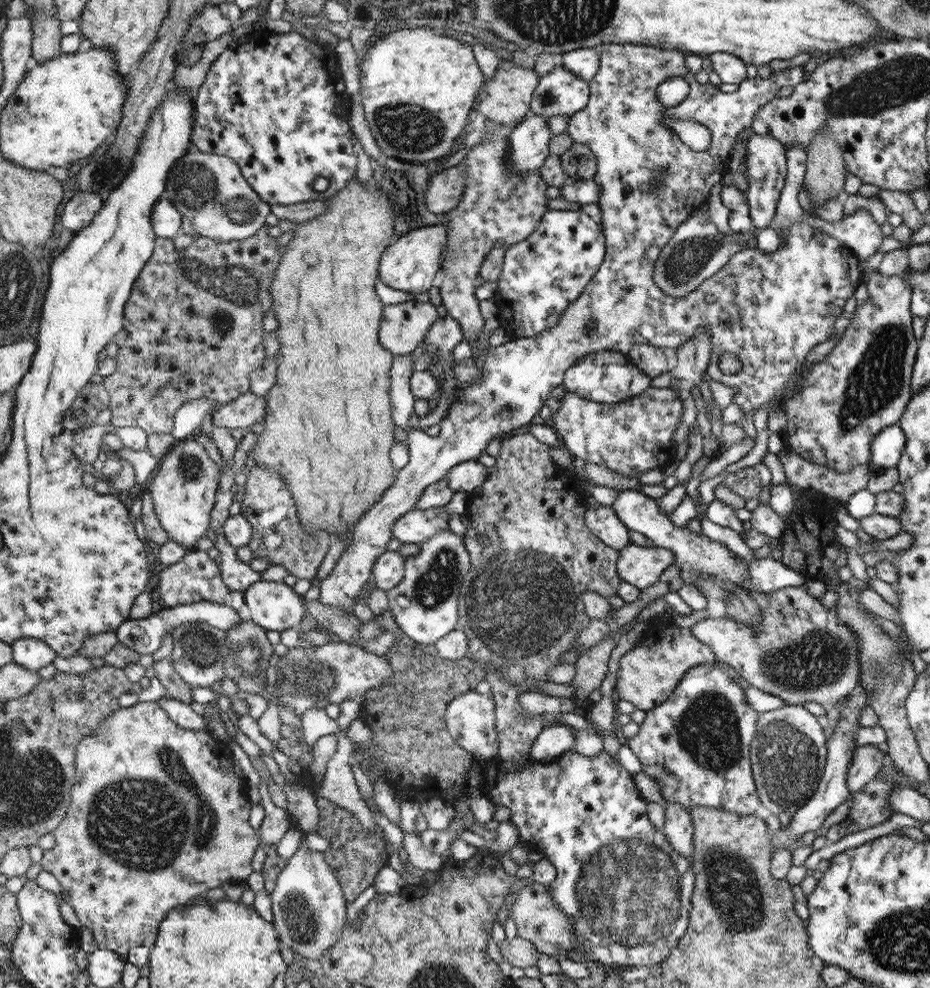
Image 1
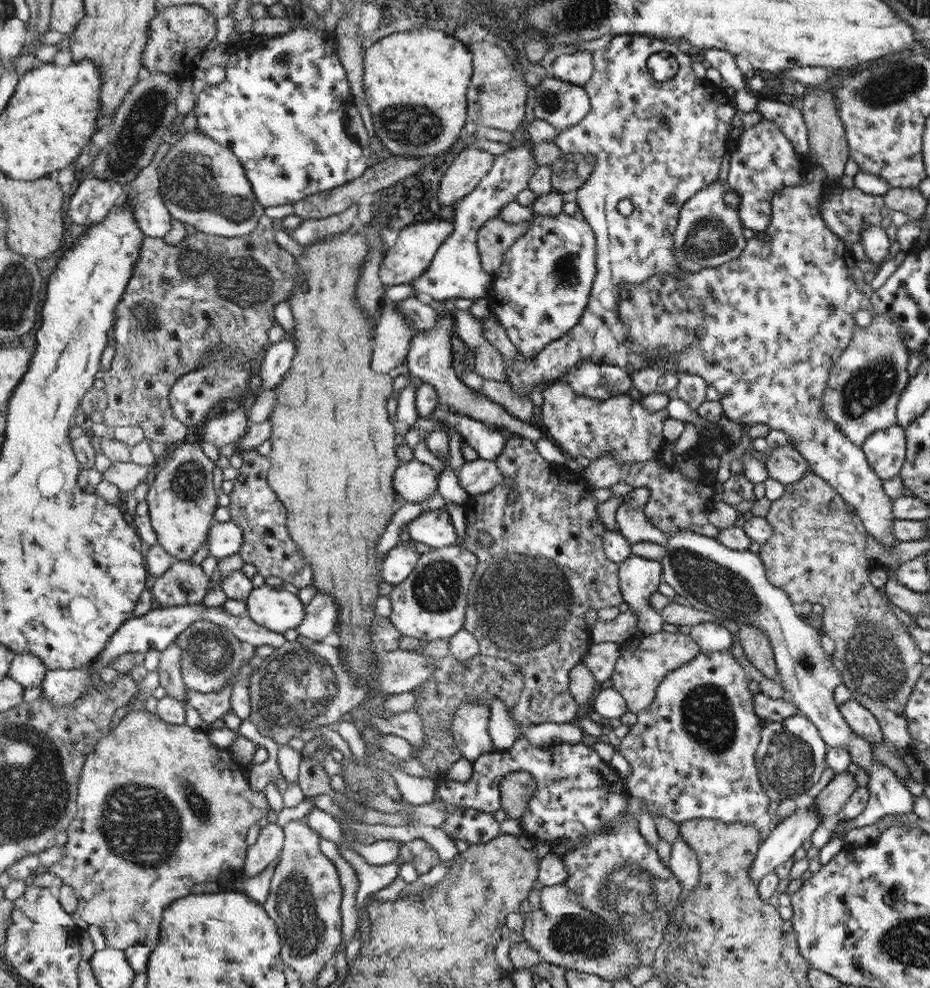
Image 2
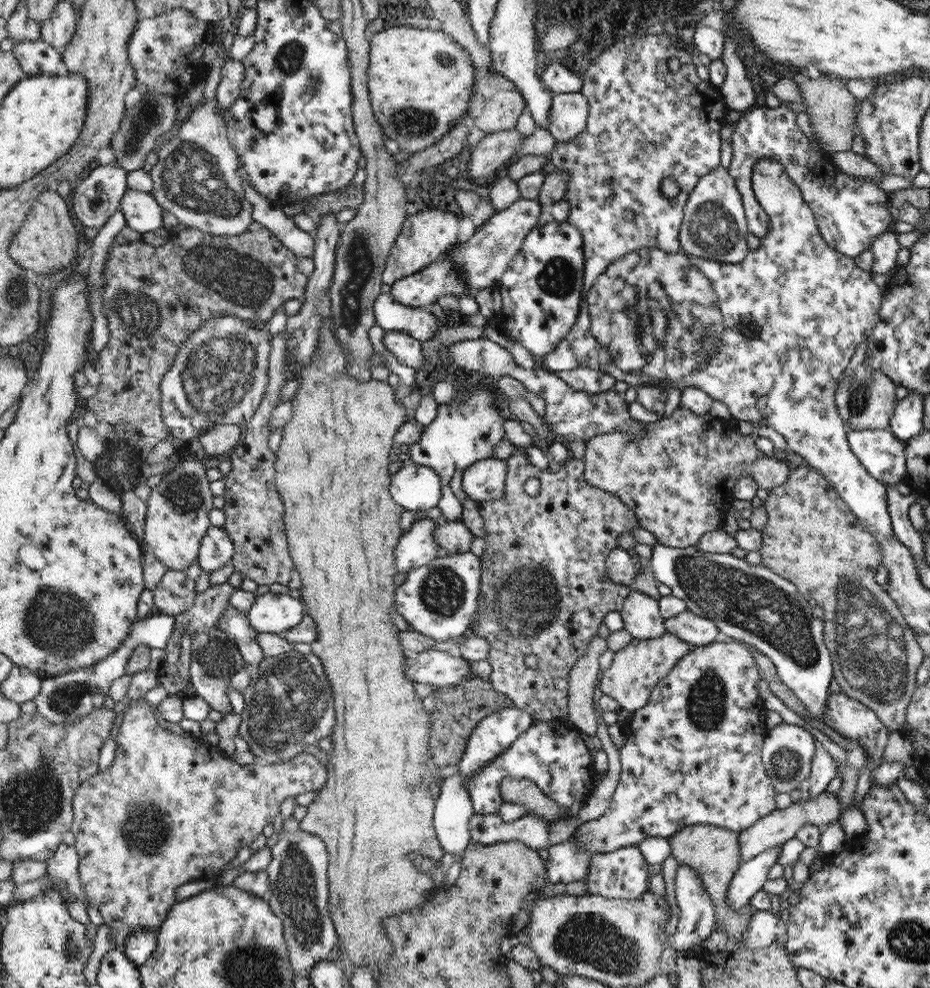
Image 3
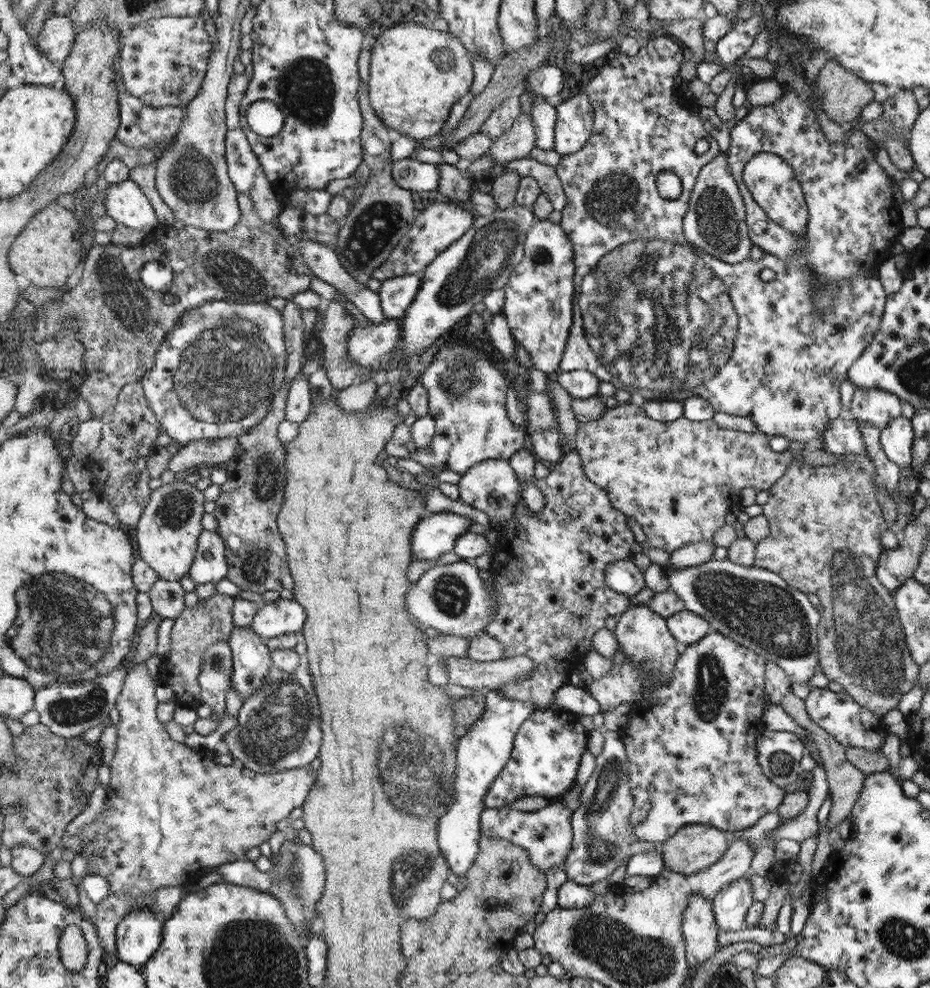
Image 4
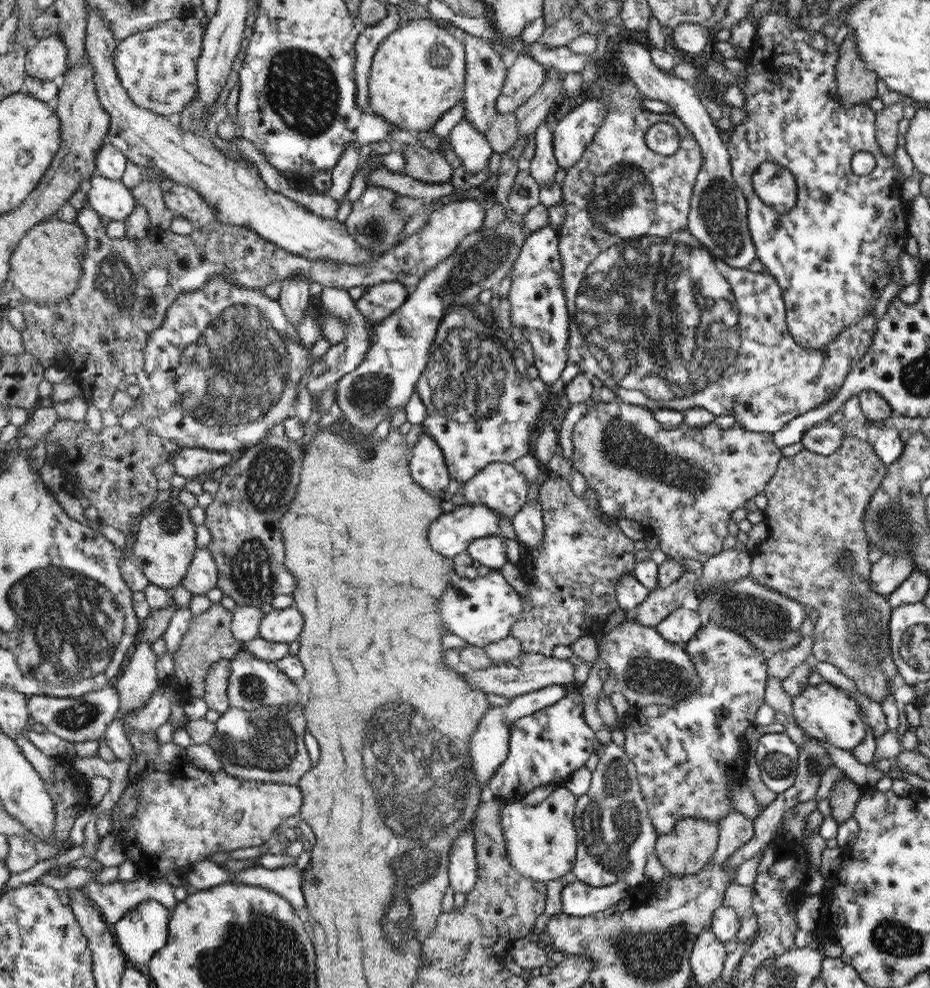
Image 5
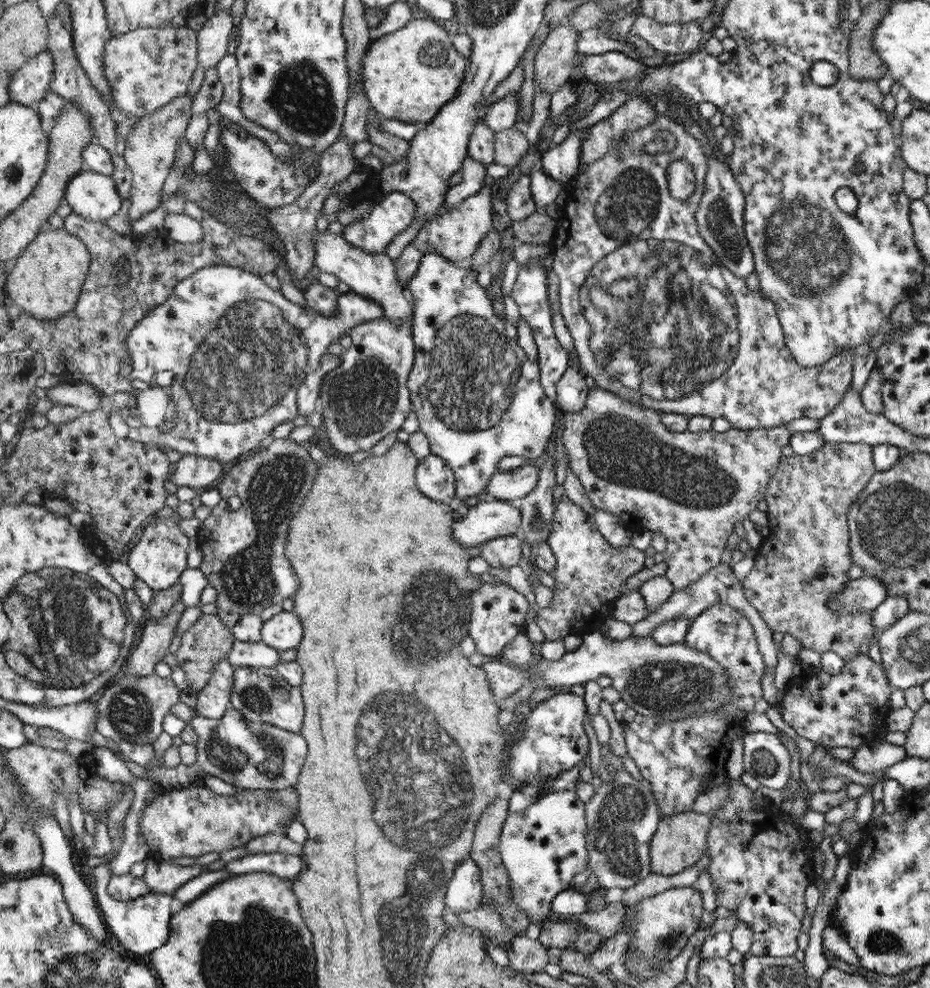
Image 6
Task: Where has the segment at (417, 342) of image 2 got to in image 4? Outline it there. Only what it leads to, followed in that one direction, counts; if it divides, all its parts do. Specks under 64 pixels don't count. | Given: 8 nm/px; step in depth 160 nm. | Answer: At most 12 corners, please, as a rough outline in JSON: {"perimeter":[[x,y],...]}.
{"perimeter":[[400,318],[354,327],[348,356],[362,366],[388,364],[401,341]]}

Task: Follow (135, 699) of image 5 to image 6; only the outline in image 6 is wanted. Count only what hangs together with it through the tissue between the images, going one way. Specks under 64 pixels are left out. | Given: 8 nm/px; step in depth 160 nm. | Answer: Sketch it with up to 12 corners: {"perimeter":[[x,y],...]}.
{"perimeter":[[185,604],[148,619],[129,660],[136,676],[155,672],[169,652]]}

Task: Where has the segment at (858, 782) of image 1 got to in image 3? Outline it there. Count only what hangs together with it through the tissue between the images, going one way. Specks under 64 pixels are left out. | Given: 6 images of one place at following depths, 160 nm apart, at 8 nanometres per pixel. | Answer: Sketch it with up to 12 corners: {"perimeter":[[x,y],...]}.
{"perimeter":[[836,793],[755,822],[739,832],[741,862],[782,846],[803,824],[838,821],[846,809]]}

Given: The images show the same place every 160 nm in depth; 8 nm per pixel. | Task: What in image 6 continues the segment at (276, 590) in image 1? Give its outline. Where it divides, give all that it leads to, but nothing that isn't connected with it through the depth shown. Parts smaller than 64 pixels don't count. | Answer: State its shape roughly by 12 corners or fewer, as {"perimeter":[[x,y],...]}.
{"perimeter":[[281,611],[263,622],[263,643],[278,651],[301,644],[302,620]]}

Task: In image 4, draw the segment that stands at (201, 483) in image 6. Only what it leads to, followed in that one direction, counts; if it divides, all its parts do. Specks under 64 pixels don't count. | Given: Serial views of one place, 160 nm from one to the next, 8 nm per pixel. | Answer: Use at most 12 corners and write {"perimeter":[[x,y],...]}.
{"perimeter":[[238,437],[192,441],[172,456],[168,470],[228,464]]}

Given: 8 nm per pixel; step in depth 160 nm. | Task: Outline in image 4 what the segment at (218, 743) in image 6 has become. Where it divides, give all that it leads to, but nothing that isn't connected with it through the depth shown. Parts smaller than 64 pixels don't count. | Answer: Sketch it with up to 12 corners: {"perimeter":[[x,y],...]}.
{"perimeter":[[306,664],[269,672],[222,750],[254,772],[319,756]]}

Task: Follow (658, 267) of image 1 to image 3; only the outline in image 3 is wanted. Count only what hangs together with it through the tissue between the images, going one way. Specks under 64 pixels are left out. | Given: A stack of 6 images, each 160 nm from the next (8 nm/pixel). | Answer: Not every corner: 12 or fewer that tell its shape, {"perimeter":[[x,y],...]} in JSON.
{"perimeter":[[722,165],[699,178],[679,239],[686,254],[749,253],[740,191]]}

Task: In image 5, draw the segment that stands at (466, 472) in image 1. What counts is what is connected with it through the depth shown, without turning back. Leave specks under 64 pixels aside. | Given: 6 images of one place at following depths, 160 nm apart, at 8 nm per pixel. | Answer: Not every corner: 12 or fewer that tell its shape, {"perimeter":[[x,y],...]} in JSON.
{"perimeter":[[496,462],[464,484],[466,504],[506,519],[498,534],[528,546],[509,523],[527,502],[526,476]]}

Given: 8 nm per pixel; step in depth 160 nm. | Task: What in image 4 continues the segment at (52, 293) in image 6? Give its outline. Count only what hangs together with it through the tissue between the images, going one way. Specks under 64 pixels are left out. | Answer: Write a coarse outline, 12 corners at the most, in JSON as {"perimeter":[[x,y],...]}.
{"perimeter":[[56,202],[30,221],[11,265],[63,288],[84,258],[75,211]]}

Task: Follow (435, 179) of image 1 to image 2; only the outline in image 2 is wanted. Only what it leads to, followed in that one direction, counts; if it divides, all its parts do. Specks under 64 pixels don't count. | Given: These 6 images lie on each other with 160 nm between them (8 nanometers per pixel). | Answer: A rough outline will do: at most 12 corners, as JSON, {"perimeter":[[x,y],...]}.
{"perimeter":[[469,146],[446,169],[437,192],[444,208],[472,192],[495,155]]}

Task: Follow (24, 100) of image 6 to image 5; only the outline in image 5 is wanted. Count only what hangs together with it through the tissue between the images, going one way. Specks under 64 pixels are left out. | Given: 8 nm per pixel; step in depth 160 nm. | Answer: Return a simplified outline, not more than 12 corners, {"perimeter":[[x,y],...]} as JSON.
{"perimeter":[[51,35],[29,49],[27,74],[54,80],[69,70],[66,39]]}

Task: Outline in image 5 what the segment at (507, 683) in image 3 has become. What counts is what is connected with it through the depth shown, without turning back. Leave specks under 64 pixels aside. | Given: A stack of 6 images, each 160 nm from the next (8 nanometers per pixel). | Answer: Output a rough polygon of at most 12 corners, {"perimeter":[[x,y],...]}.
{"perimeter":[[539,486],[524,653],[596,636],[636,548],[587,488]]}

